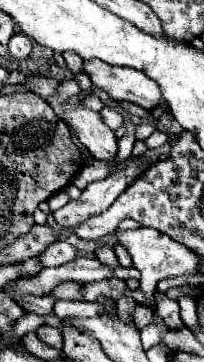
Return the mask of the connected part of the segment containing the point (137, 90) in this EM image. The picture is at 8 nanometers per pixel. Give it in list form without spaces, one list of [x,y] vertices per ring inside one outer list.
[[[97,59],[85,61],[83,69],[91,77],[93,85],[105,89],[113,99],[139,105],[147,111],[153,111],[157,107],[163,107],[167,111],[159,85],[153,79],[145,77],[141,71],[129,67],[113,67]]]

